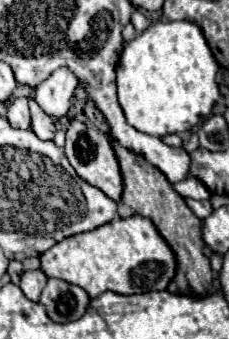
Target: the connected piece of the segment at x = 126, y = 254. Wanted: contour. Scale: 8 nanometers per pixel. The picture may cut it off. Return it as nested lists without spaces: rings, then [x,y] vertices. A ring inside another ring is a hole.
[[[132,215],[126,219],[116,217],[98,229],[66,237],[42,253],[40,261],[42,271],[48,277],[80,285],[90,297],[98,297],[108,289],[122,295],[162,291],[170,285],[178,271],[176,253],[158,233],[156,225],[142,215]]]

